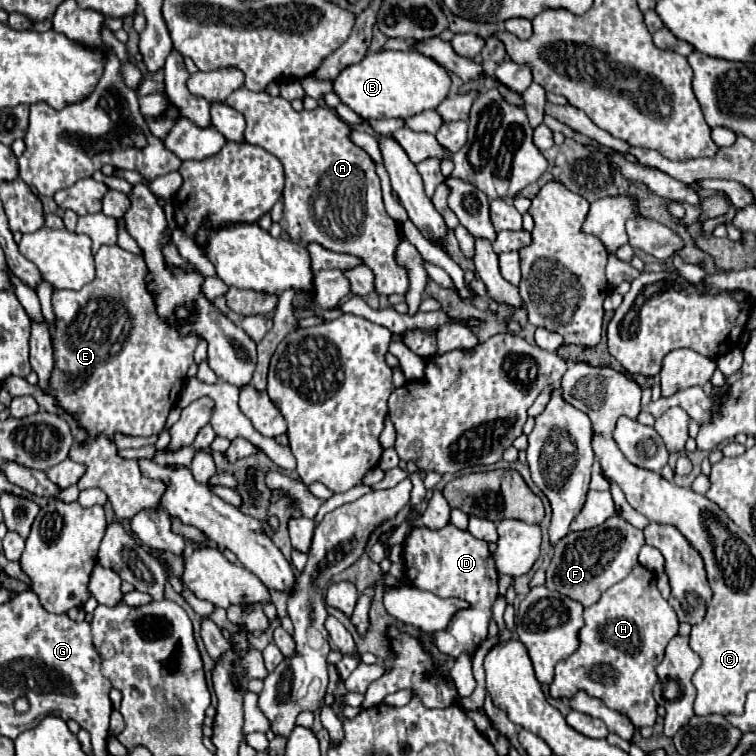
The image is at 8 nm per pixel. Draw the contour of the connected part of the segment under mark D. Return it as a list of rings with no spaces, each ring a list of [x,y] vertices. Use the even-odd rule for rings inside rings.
[[[449,524],[441,530],[429,530],[425,526],[411,528],[409,536],[403,542],[403,566],[409,586],[419,590],[429,590],[439,598],[461,598],[469,602],[469,608],[459,610],[453,616],[453,622],[445,630],[433,632],[433,644],[439,652],[459,658],[463,652],[473,654],[477,646],[487,638],[487,628],[491,622],[491,608],[497,598],[497,568],[495,560],[487,548],[487,542],[473,538],[467,530],[459,530]]]

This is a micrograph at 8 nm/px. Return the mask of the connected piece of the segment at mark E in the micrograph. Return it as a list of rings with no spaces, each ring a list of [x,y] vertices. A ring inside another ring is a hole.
[[[101,246],[99,252],[95,254],[95,270],[97,270],[97,276],[93,282],[89,282],[87,286],[83,286],[81,290],[55,290],[53,292],[53,312],[57,316],[57,324],[55,324],[55,340],[53,340],[53,348],[55,348],[55,368],[53,368],[53,374],[51,374],[51,386],[49,386],[49,392],[57,398],[57,402],[69,410],[83,428],[87,428],[89,432],[89,442],[85,446],[79,446],[79,444],[73,444],[71,452],[69,452],[69,458],[75,460],[75,462],[81,462],[87,466],[87,472],[81,476],[81,480],[77,482],[79,490],[85,490],[85,488],[101,488],[109,502],[113,504],[113,512],[119,520],[123,518],[133,518],[139,510],[143,508],[153,508],[153,506],[161,506],[159,504],[159,498],[161,494],[165,492],[165,484],[161,482],[155,482],[151,478],[145,478],[137,466],[135,460],[123,460],[117,456],[117,448],[111,444],[111,436],[115,432],[123,432],[123,434],[131,434],[131,436],[153,436],[153,434],[159,434],[165,430],[165,422],[167,422],[167,416],[171,412],[173,406],[177,406],[177,398],[179,398],[179,390],[181,386],[185,384],[187,380],[187,370],[189,366],[193,364],[193,350],[197,346],[197,336],[195,334],[189,334],[189,336],[179,336],[177,330],[173,330],[171,326],[167,326],[155,312],[155,302],[153,302],[153,296],[145,290],[145,274],[147,274],[147,266],[143,262],[141,256],[137,254],[131,254],[119,246]]]

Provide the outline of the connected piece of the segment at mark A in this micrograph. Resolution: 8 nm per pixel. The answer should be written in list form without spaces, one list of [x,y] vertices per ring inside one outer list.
[[[239,88],[229,98],[227,104],[245,116],[245,142],[257,144],[277,156],[285,168],[285,190],[283,190],[283,204],[285,212],[281,218],[281,228],[293,238],[301,242],[317,242],[327,250],[345,252],[363,260],[365,266],[371,268],[375,274],[375,290],[377,294],[407,294],[409,292],[409,272],[397,264],[395,250],[399,246],[399,226],[383,206],[381,184],[375,172],[375,162],[371,156],[351,142],[349,132],[351,128],[333,114],[329,108],[315,108],[311,112],[301,110],[295,112],[291,104],[281,96],[269,96],[267,92],[253,92]]]

